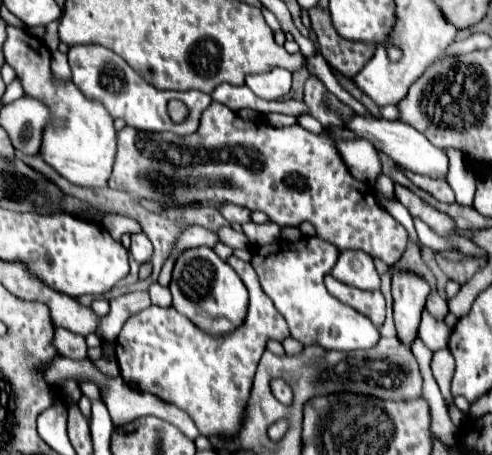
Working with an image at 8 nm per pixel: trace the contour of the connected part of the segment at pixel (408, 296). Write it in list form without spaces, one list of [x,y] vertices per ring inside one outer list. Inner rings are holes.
[[[398,270],[392,276],[392,296],[394,296],[394,322],[398,338],[410,346],[418,334],[420,314],[424,310],[426,298],[430,294],[428,282],[416,272]]]

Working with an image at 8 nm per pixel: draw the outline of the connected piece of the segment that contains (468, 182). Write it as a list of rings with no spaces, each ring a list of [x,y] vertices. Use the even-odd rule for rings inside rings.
[[[448,150],[448,158],[450,158],[450,166],[448,166],[446,182],[454,190],[458,204],[472,206],[474,192],[476,192],[476,176],[474,176],[472,168],[468,166],[468,162],[464,160],[462,152]]]

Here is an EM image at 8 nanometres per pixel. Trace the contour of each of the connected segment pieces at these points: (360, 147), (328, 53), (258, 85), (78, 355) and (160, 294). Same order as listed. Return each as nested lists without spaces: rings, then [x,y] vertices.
[[[336,140],[336,148],[348,172],[356,180],[374,186],[378,174],[382,172],[380,158],[374,146],[368,140]]]
[[[314,6],[308,10],[312,20],[312,30],[316,32],[316,38],[320,42],[320,52],[324,60],[336,68],[342,76],[352,78],[356,76],[364,64],[372,58],[376,46],[366,42],[352,42],[342,40],[338,32],[334,32],[334,26],[330,24],[330,12],[328,8]]]
[[[274,68],[266,74],[246,76],[246,86],[264,100],[280,100],[290,92],[292,74],[284,68]]]
[[[56,328],[54,334],[54,346],[58,356],[80,360],[87,357],[88,346],[84,336],[74,332],[64,332],[66,328]]]
[[[158,282],[150,286],[148,294],[150,294],[150,300],[152,300],[152,304],[160,306],[160,308],[166,308],[166,306],[168,306],[168,298],[172,300],[172,296],[166,292],[166,288],[164,288],[164,286],[160,286]]]

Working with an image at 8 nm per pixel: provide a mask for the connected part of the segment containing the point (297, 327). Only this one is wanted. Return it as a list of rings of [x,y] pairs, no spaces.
[[[318,236],[300,238],[298,242],[274,242],[254,248],[252,266],[260,278],[262,290],[286,318],[290,336],[294,340],[302,344],[318,344],[326,350],[368,350],[380,340],[378,328],[364,314],[336,300],[324,286],[324,276],[336,264],[338,254],[340,250],[330,242],[318,248]]]

